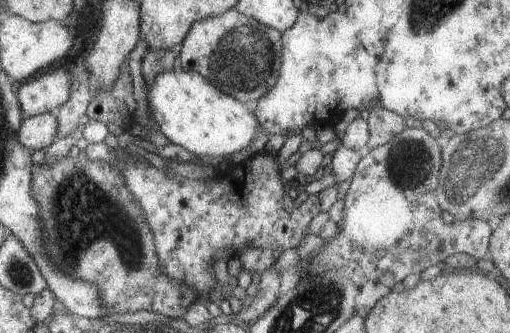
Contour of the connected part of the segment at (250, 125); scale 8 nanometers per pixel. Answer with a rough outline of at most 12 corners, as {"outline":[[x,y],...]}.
{"outline":[[196,72],[148,88],[157,133],[198,158],[250,147],[253,107]]}

